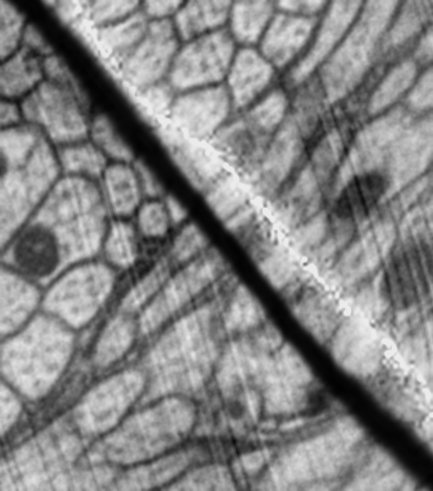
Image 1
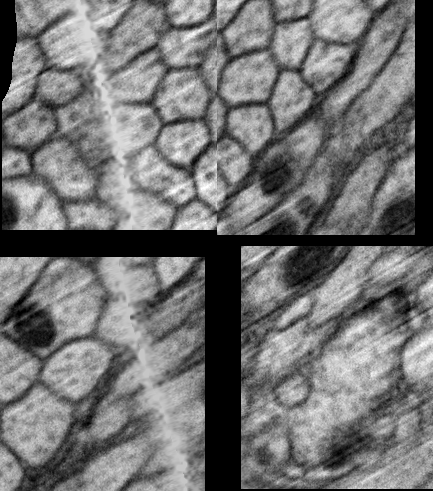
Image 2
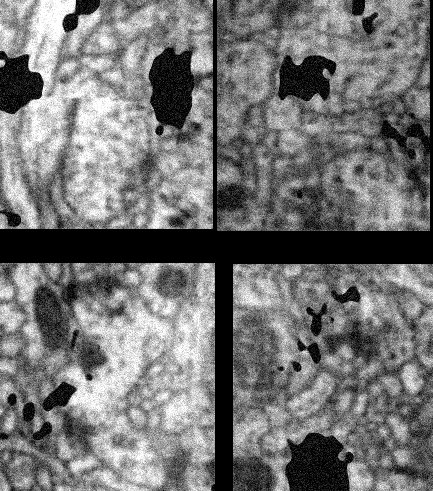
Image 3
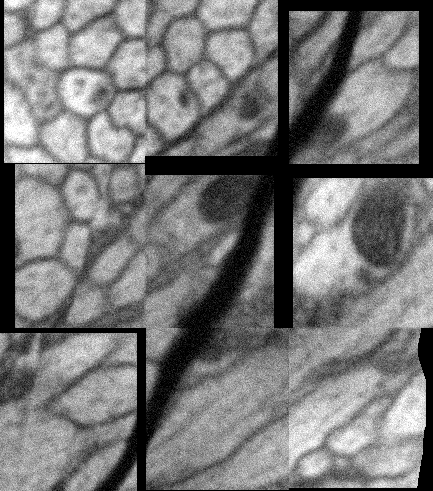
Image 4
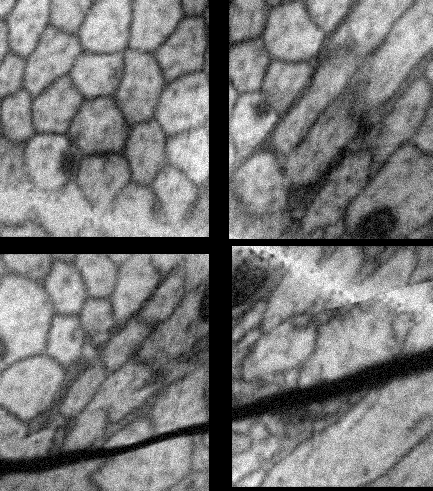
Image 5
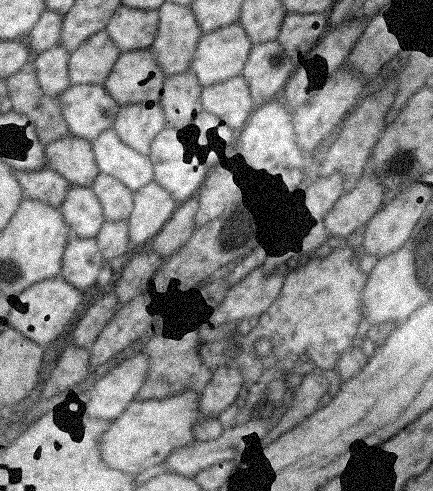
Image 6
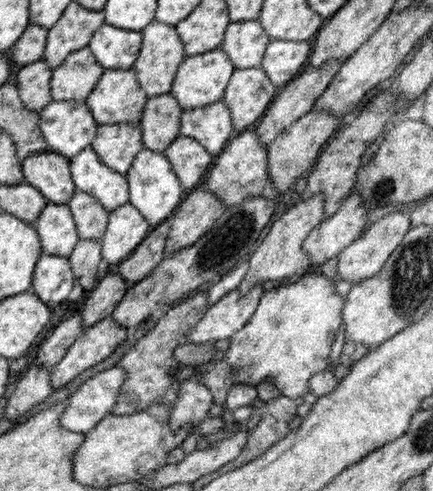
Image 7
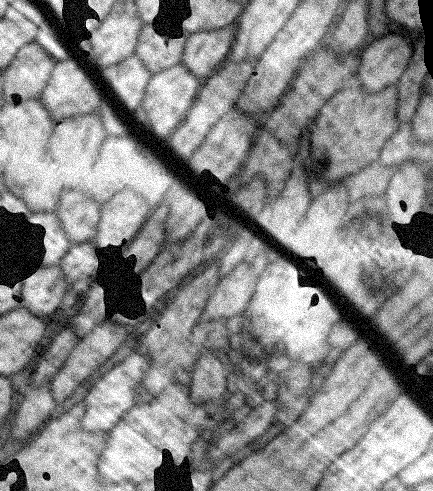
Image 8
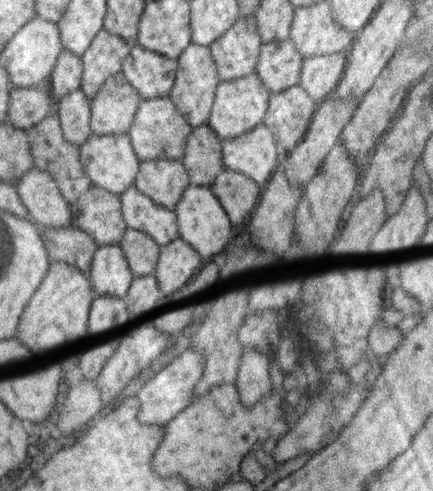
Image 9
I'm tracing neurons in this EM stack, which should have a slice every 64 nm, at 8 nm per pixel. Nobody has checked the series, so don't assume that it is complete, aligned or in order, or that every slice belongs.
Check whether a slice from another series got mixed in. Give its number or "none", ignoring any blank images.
3

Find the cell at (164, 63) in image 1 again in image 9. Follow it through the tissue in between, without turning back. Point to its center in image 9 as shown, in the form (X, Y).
(197, 79)

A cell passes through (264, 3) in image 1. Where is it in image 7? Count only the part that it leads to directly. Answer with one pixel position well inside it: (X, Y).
(247, 41)

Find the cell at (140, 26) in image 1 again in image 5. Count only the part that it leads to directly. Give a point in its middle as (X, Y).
(94, 75)

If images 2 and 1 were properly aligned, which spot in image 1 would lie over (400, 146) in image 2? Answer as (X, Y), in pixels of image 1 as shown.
(362, 117)

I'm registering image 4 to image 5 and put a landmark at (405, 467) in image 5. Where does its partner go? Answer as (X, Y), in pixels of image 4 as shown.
(307, 406)

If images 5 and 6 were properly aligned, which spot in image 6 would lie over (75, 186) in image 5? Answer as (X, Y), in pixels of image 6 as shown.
(114, 130)

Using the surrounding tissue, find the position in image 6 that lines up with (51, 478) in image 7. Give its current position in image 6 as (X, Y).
(87, 463)

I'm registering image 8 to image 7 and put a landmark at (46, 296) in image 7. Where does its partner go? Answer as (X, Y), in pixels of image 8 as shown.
(42, 306)

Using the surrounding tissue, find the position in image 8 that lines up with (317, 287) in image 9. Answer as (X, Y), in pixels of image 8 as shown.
(270, 294)

